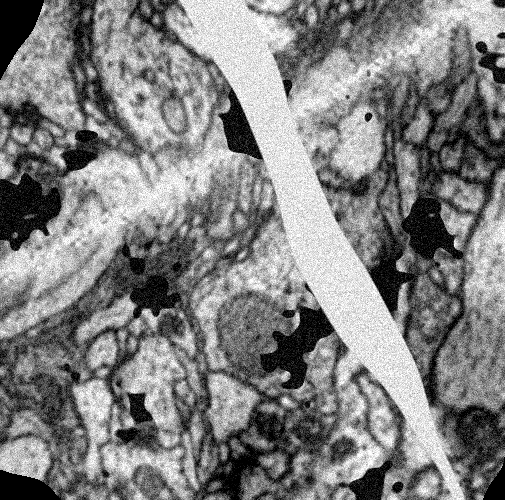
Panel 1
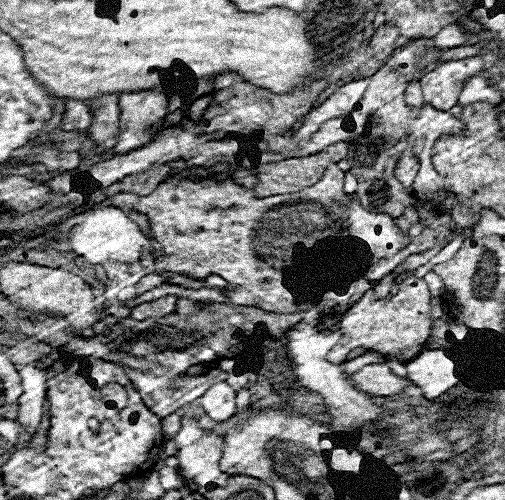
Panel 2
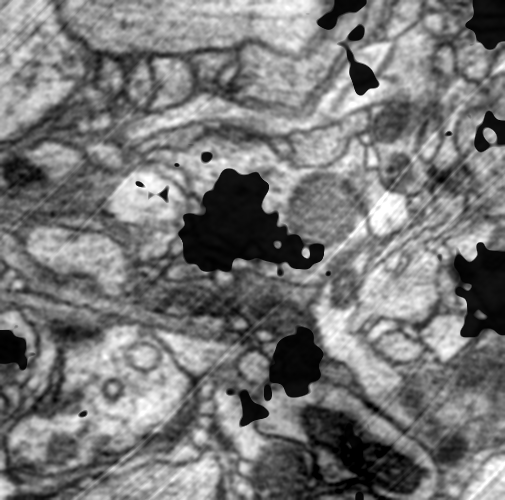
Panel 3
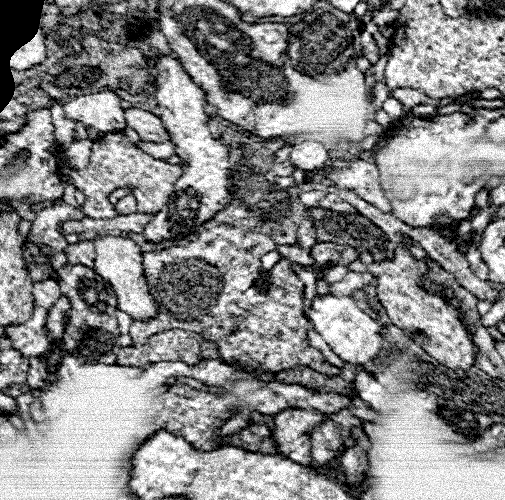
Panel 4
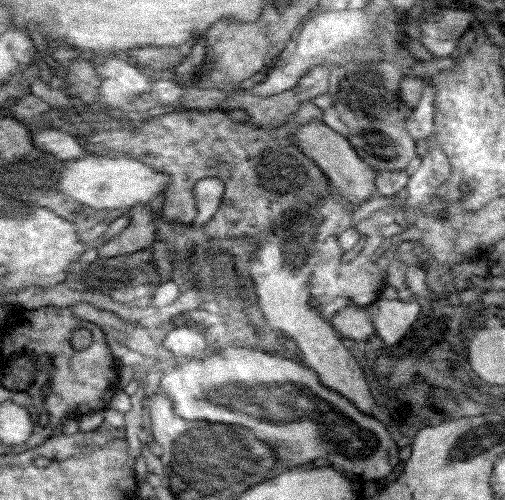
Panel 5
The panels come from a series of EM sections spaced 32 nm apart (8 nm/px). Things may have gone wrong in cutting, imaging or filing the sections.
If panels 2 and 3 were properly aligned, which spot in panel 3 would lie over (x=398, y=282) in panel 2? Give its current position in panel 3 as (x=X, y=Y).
(x=409, y=254)

